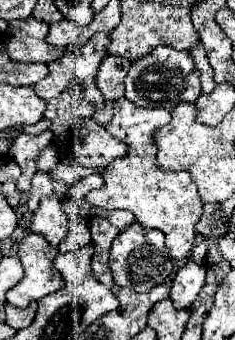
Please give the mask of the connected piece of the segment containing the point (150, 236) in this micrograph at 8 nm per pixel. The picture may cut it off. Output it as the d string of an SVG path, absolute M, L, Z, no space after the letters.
M138 222L130 224L116 236L116 240L112 242L108 264L112 270L114 282L118 286L134 288L136 292L148 292L150 288L164 284L172 272L172 258L168 256L164 234L156 228L144 228Z

